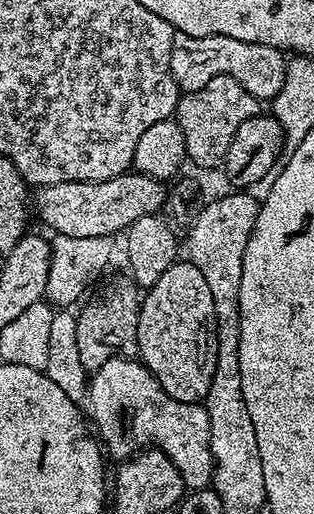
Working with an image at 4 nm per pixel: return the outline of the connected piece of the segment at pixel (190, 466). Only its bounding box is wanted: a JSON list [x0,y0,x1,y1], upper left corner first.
[87,356,215,492]

